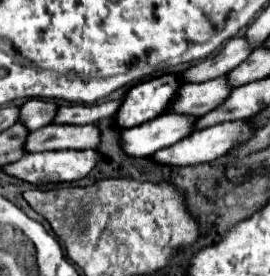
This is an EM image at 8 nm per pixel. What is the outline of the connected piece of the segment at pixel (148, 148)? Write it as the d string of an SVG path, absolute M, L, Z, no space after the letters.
M164 113L154 121L146 121L142 125L124 129L122 133L122 147L128 155L134 157L150 157L160 149L166 149L196 131L198 117L194 115L178 115L178 113Z

